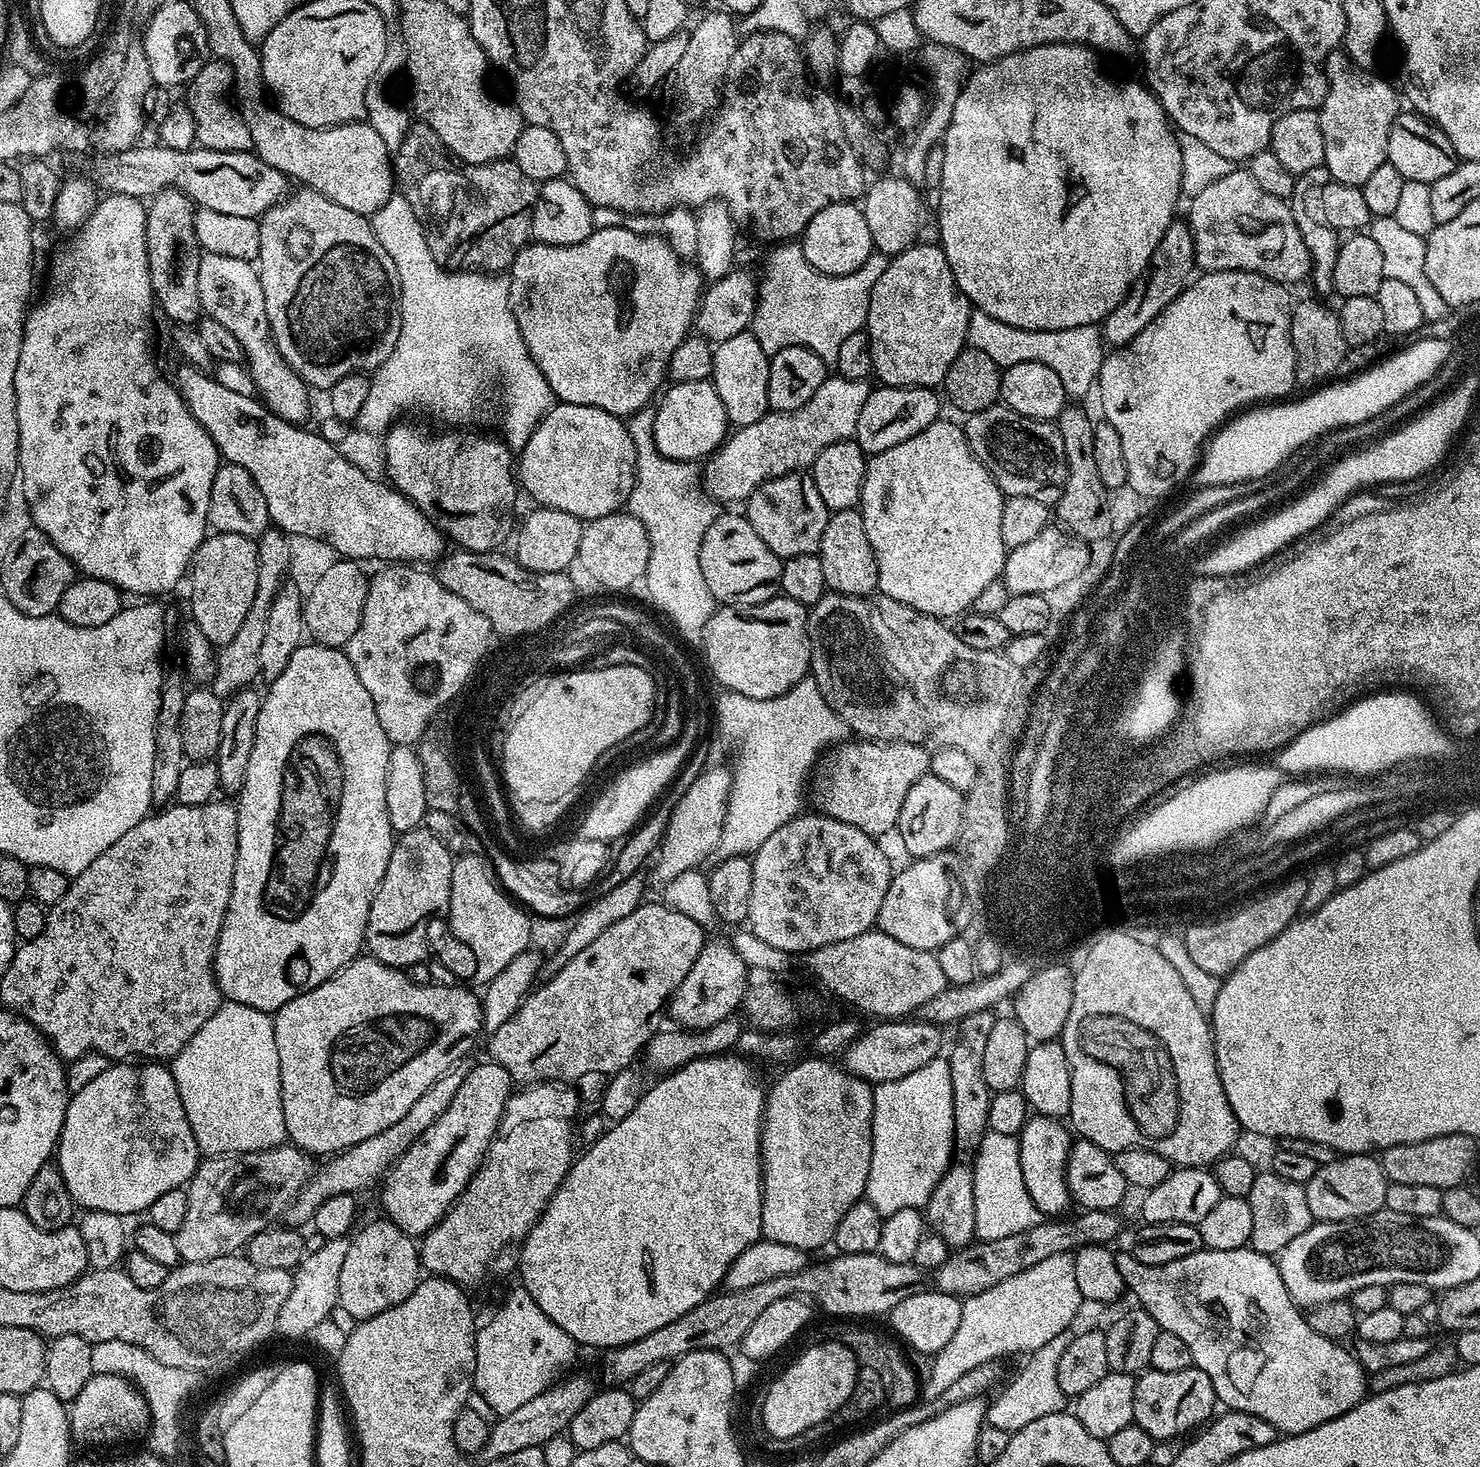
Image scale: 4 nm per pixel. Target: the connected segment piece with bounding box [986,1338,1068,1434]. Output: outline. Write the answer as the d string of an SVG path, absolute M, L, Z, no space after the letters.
M1061 1338L1046 1342L1037 1352L1031 1353L1028 1360L1020 1368L1020 1373L997 1394L987 1405L986 1423L998 1426L998 1430L1006 1430L1009 1434L1022 1430L1022 1426L1030 1426L1037 1418L1046 1418L1046 1414L1063 1412L1066 1408L1066 1397L1058 1387L1058 1358L1062 1358L1062 1350L1066 1350L1068 1340Z

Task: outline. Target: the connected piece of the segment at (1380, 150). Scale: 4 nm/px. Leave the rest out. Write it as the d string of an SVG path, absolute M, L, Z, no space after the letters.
M1344 50L1329 54L1324 66L1328 93L1318 109L1322 142L1326 142L1323 164L1330 170L1332 179L1343 184L1364 184L1366 178L1370 178L1370 174L1374 174L1374 170L1378 170L1388 158L1390 126L1401 108L1395 90L1374 73L1357 64Z

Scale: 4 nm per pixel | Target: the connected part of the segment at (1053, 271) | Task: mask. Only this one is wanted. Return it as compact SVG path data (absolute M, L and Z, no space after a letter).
M1039 44L1033 48L1024 48L1021 52L1015 52L1009 56L1003 56L997 60L992 60L988 64L979 65L975 70L969 71L968 78L964 84L959 85L960 93L958 100L954 104L954 114L950 120L949 129L942 141L944 157L942 158L942 182L938 189L940 195L940 237L938 243L940 249L946 254L946 262L950 262L950 270L962 290L962 294L968 299L973 309L980 309L990 314L991 318L996 318L999 322L1004 322L1007 326L1020 327L1022 330L1068 330L1071 327L1099 325L1105 318L1113 312L1122 302L1122 298L1132 289L1133 284L1143 277L1148 270L1148 263L1158 246L1162 242L1162 234L1177 219L1176 203L1182 200L1182 150L1179 149L1179 138L1174 131L1174 125L1164 112L1164 107L1158 102L1158 98L1151 88L1140 84L1136 80L1115 80L1110 73L1104 69L1101 53L1095 48L1090 48L1086 44Z

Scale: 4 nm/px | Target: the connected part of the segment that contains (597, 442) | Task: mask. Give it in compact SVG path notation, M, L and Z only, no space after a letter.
M553 403L540 424L530 434L524 448L518 452L518 484L536 499L541 508L566 510L581 522L602 518L625 507L636 481L636 455L628 425L621 417L594 406L574 406Z

